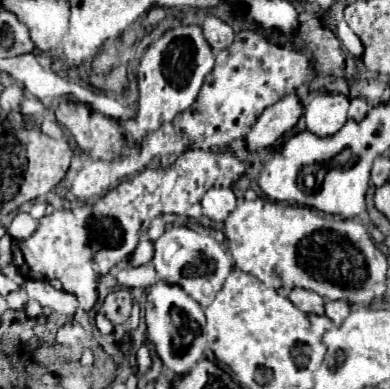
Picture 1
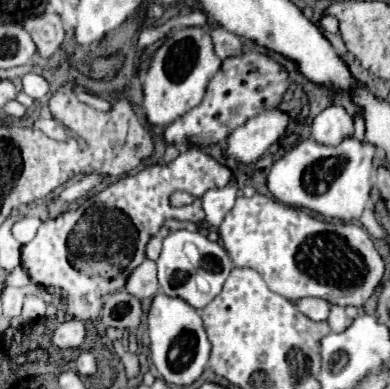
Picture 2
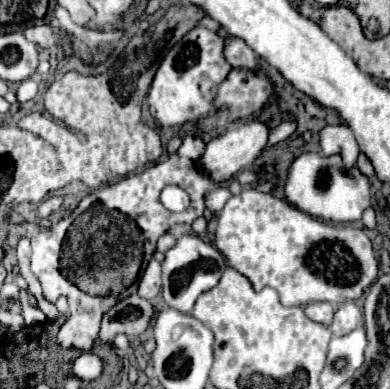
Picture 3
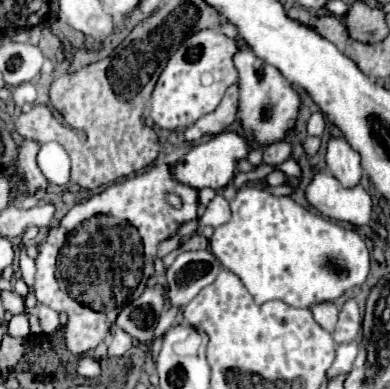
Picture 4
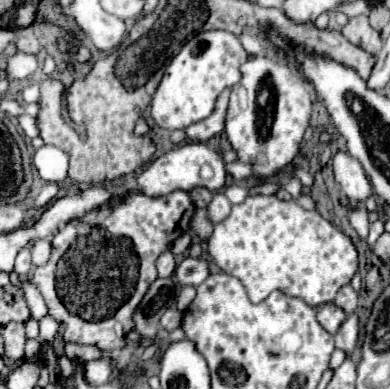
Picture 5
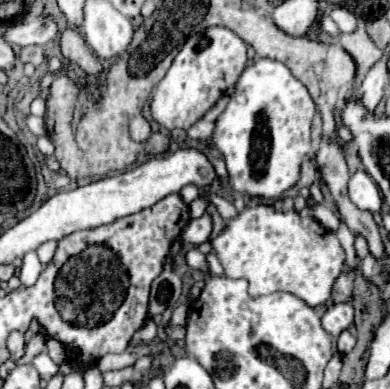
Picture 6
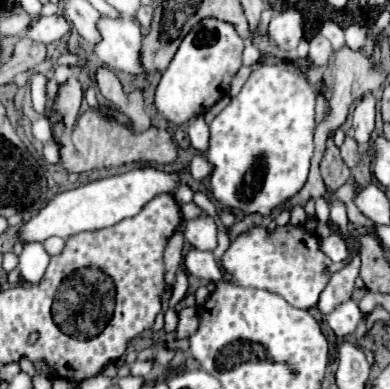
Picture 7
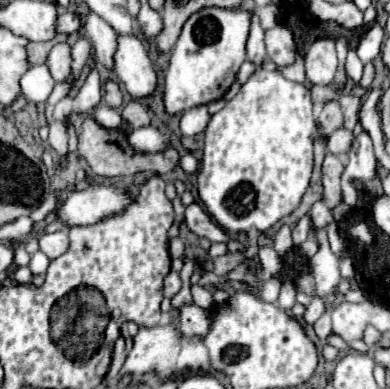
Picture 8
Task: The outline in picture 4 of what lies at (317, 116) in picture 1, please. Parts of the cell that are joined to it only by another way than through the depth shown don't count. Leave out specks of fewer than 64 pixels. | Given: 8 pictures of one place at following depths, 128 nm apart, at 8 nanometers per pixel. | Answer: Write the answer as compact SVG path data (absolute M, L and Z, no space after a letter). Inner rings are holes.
M330 138L326 148L326 164L328 164L328 170L346 188L356 186L362 178L360 154L344 138Z

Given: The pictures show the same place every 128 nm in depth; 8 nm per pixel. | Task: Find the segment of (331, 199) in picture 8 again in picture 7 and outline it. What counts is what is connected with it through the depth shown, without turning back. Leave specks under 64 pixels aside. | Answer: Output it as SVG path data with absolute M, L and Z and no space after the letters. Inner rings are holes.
M334 132L328 134L326 152L324 152L324 158L320 162L320 174L322 174L324 184L332 190L338 190L350 178L350 168L344 164L344 160L340 158L340 150L334 144Z

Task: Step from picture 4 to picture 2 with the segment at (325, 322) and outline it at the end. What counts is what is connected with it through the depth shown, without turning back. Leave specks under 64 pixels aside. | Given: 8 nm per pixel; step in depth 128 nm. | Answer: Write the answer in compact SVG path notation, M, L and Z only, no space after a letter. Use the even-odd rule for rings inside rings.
M300 298L296 300L296 308L310 320L326 320L330 312L330 304L322 298Z

